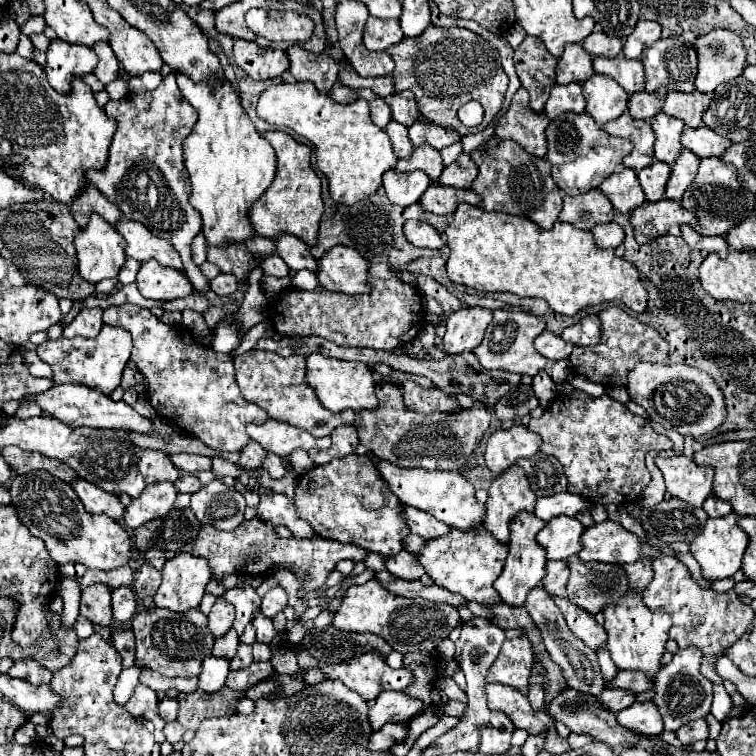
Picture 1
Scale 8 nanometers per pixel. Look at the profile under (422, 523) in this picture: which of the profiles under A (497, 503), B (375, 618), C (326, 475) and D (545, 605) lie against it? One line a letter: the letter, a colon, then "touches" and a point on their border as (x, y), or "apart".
A: apart
B: apart
C: touches (405, 520)
D: apart

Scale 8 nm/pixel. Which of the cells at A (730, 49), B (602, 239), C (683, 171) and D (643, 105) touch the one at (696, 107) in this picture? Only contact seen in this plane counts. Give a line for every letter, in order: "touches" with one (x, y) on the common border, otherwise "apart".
A: touches (703, 92)
B: apart
C: apart
D: touches (664, 100)

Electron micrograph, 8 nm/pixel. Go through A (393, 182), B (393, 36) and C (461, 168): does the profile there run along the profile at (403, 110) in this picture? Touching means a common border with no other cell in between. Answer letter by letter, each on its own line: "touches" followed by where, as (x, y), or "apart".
A: apart
B: apart
C: apart

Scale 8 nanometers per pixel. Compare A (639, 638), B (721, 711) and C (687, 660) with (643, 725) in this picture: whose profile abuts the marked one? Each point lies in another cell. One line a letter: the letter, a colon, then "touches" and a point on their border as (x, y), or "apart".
A: apart
B: apart
C: touches (659, 714)

